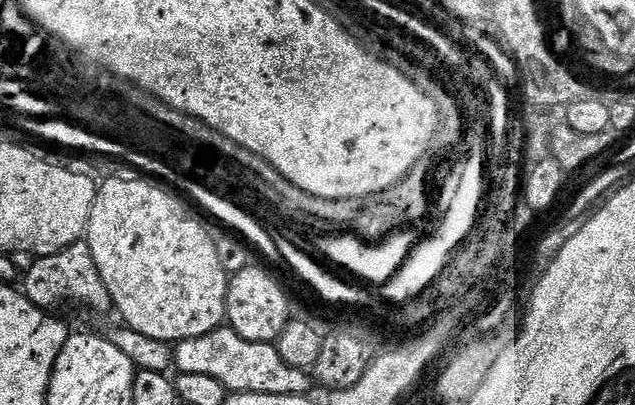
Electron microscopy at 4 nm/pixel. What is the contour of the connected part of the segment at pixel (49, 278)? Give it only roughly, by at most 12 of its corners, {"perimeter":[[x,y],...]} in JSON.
{"perimeter":[[88,240],[36,258],[24,270],[30,303],[53,311],[113,300]]}

